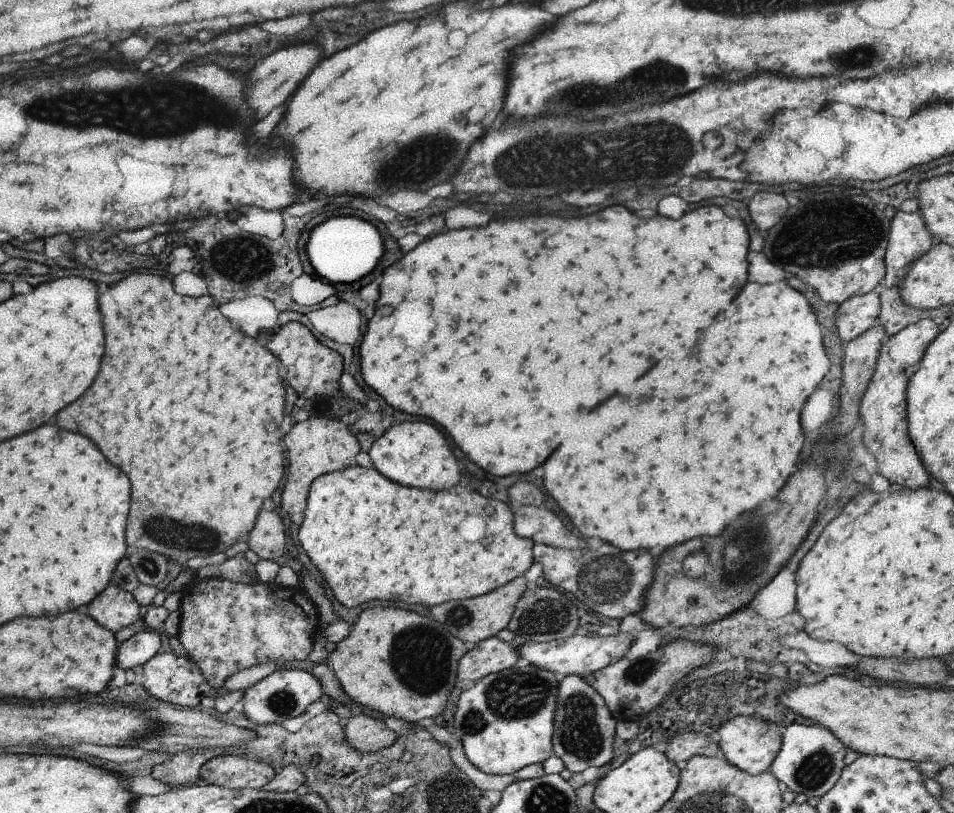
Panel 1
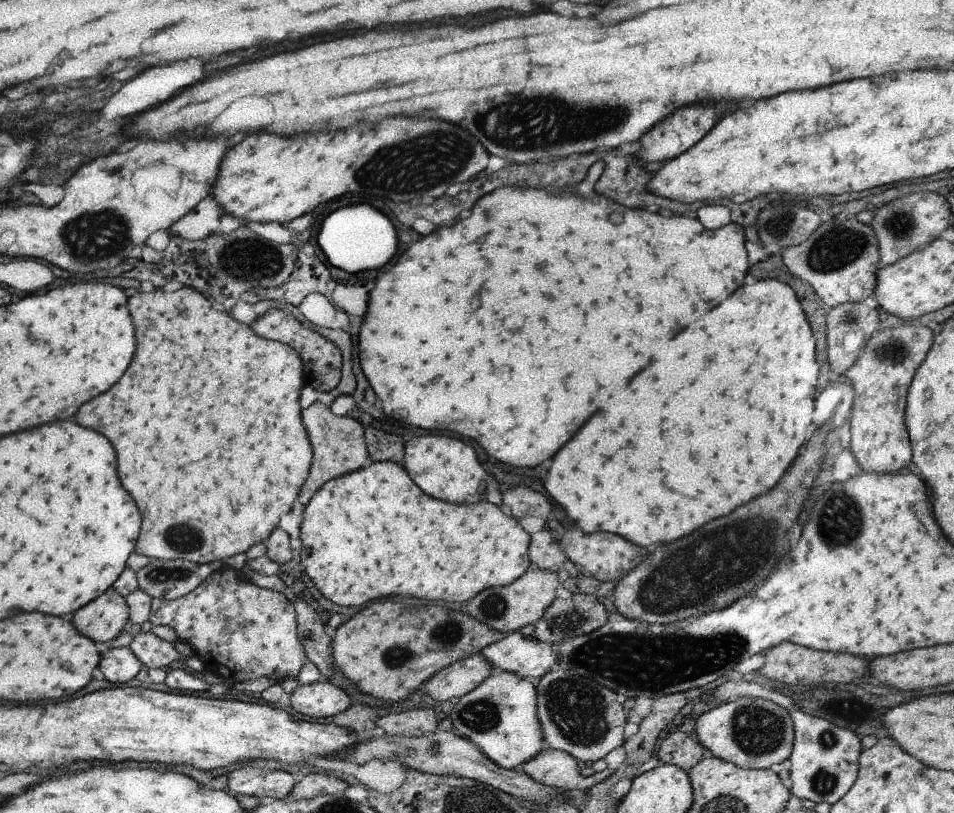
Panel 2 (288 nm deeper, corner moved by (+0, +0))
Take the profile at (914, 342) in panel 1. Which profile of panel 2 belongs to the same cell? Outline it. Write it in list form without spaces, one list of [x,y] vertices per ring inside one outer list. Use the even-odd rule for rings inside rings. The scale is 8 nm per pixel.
[[[901,324],[895,328],[887,328],[887,330],[877,330],[865,344],[861,356],[857,358],[857,362],[845,372],[845,376],[853,382],[853,404],[851,404],[851,454],[857,460],[859,468],[863,470],[863,474],[899,474],[905,472],[905,468],[911,462],[911,442],[909,442],[909,434],[907,434],[907,426],[905,426],[905,392],[909,388],[911,376],[915,372],[915,368],[921,364],[931,338],[935,338],[935,334],[931,334],[931,330],[927,326],[911,326],[911,324]]]

